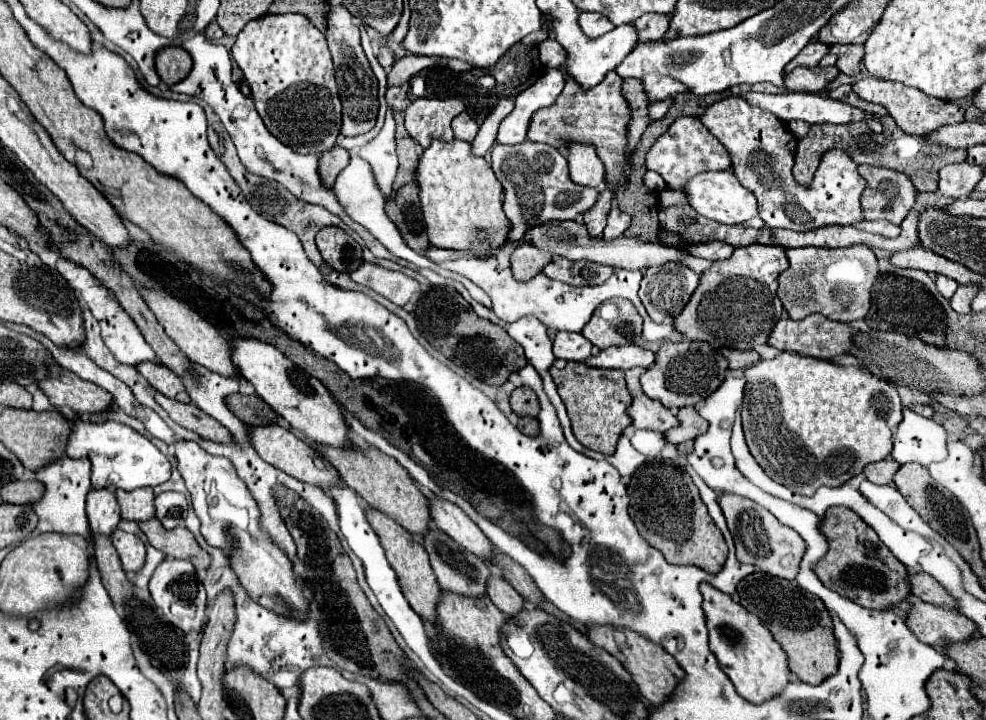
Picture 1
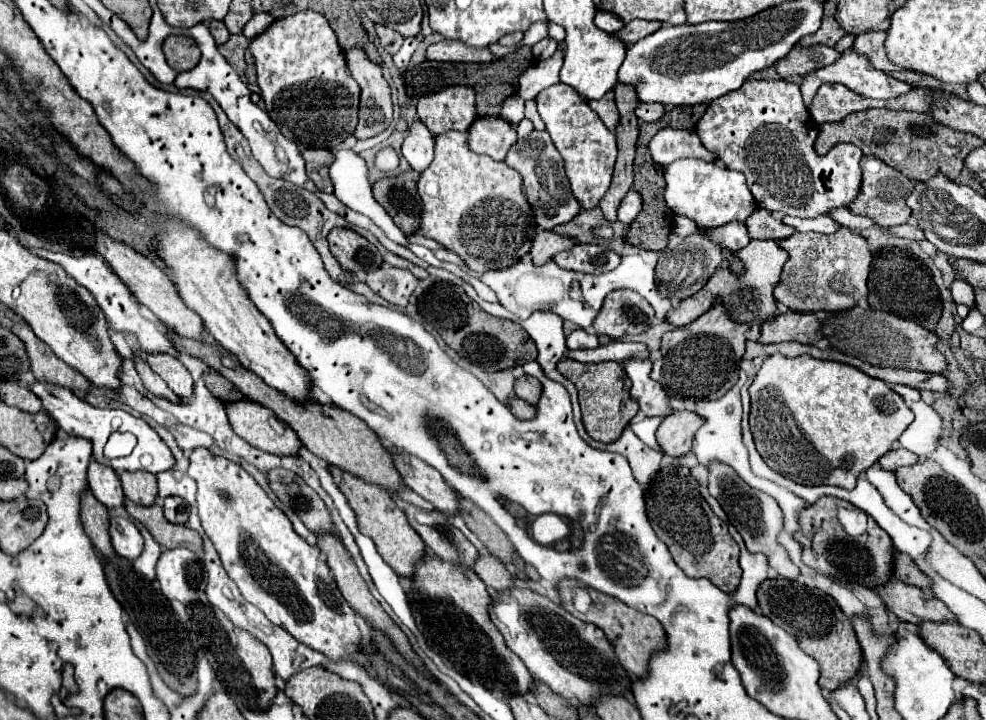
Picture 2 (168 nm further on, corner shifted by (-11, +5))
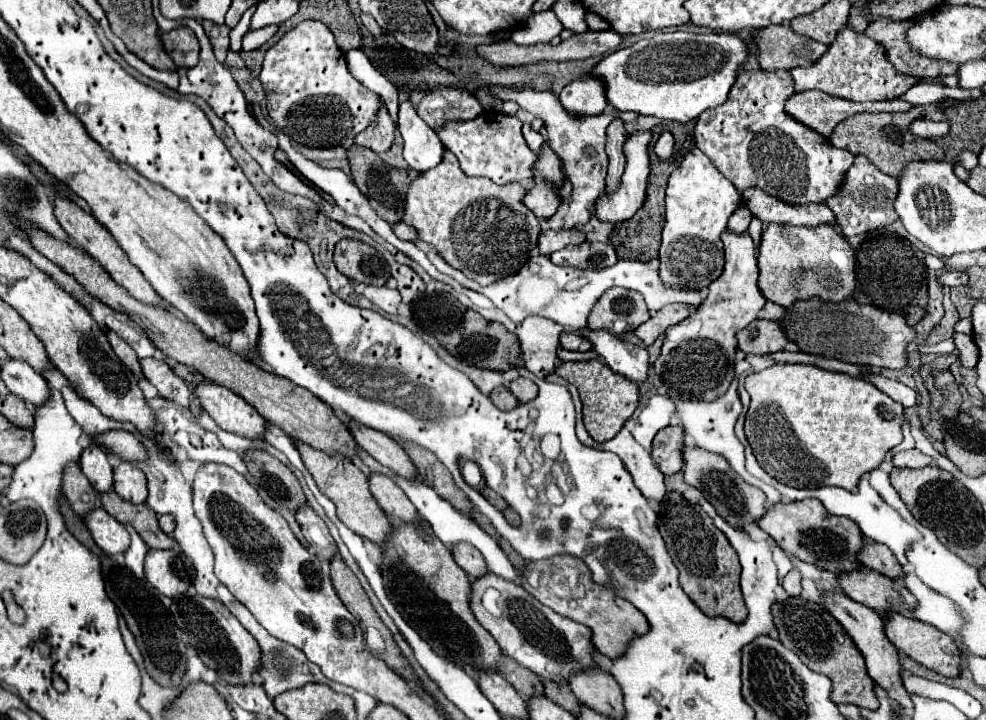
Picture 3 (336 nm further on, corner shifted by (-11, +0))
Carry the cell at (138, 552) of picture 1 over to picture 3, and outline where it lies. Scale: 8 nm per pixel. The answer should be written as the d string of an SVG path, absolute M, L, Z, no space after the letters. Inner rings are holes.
M103 508L93 510L85 518L85 524L87 524L93 540L97 542L97 546L109 556L123 554L131 544L131 536L125 530L125 526L121 522L117 522L113 516L109 516Z

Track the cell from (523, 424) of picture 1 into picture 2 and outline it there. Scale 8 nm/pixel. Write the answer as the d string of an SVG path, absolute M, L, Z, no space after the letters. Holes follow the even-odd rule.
M509 397L507 407L509 407L509 411L511 411L515 417L519 417L519 419L531 419L531 417L535 415L535 407L529 405L527 401L519 399L519 397Z

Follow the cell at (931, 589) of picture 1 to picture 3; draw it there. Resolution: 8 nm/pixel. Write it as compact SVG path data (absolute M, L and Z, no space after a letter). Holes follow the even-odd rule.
M865 542L863 550L861 550L861 562L867 568L871 568L887 578L893 578L893 580L903 578L903 568L901 568L899 560L893 556L893 552L887 546L881 546L877 542Z

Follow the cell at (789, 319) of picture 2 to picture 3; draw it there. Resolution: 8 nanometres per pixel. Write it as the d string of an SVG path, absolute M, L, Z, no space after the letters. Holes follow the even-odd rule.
M753 320L743 332L737 332L739 350L747 354L769 354L783 350L791 340L775 320Z

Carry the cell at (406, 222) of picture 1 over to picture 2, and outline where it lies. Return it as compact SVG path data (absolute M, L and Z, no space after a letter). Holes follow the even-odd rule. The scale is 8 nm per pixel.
M411 169L397 177L383 177L373 183L373 197L383 205L405 235L419 229L421 199L417 195L417 181L419 173Z

